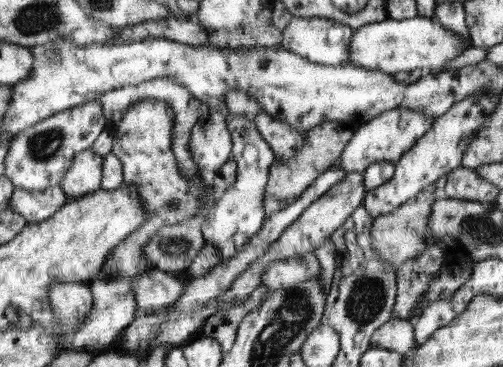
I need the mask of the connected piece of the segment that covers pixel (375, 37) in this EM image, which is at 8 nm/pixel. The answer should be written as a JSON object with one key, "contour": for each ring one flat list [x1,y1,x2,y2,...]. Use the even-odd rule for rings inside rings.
{"contour":[[418,16,406,20,387,19,384,22,375,22,361,26,351,35,348,46,350,64,391,74,415,69,437,71,472,46,471,40,462,40,460,34,443,27,434,17,429,19]]}

